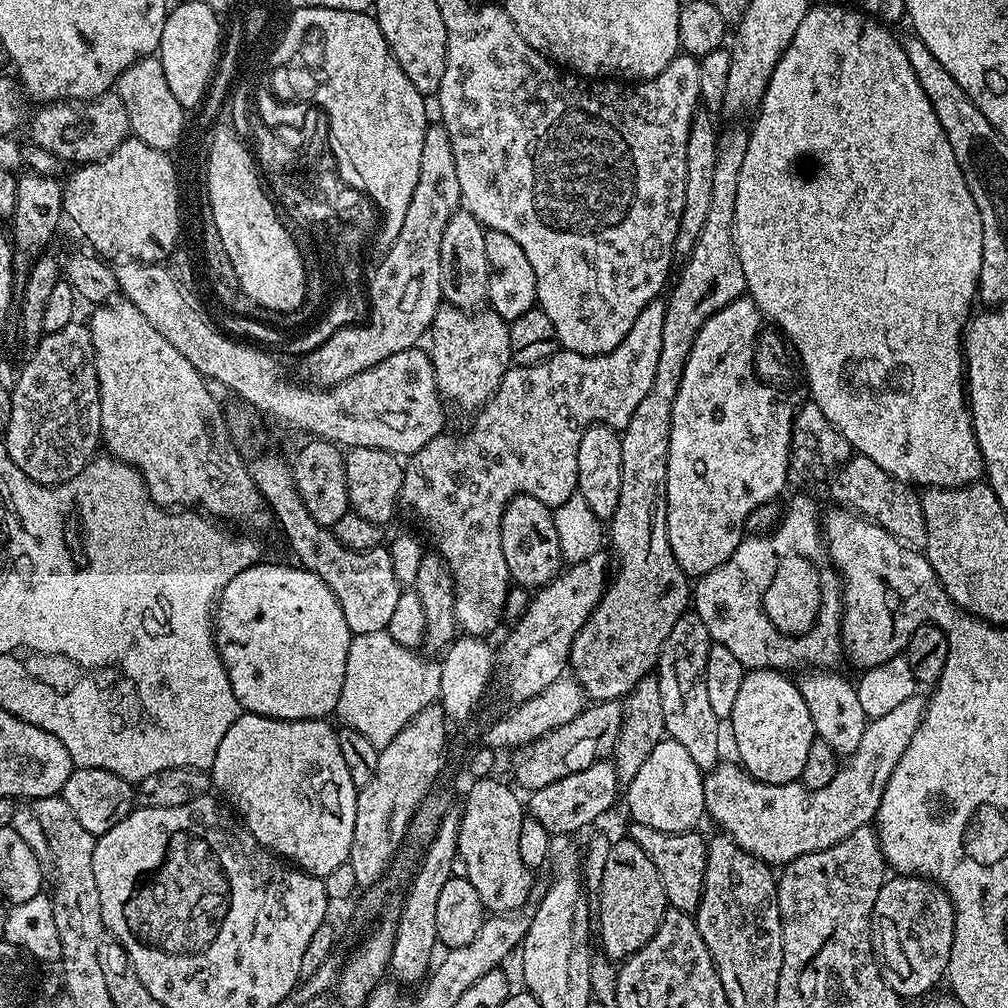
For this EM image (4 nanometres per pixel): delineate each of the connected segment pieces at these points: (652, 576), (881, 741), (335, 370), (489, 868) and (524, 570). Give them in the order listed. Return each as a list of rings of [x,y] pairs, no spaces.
[[[730,128],[725,130],[721,135],[720,149],[718,150],[718,166],[714,170],[714,191],[712,201],[710,201],[710,214],[706,218],[705,225],[702,226],[702,234],[698,236],[698,242],[694,246],[694,250],[683,261],[684,269],[680,272],[680,278],[676,282],[676,286],[667,293],[666,303],[664,309],[666,310],[666,318],[662,322],[662,354],[658,354],[658,370],[654,374],[654,382],[650,386],[650,390],[646,394],[646,398],[642,398],[642,402],[638,402],[638,410],[634,410],[634,418],[630,418],[630,422],[622,429],[621,448],[622,448],[622,486],[621,494],[618,501],[618,508],[615,510],[610,519],[610,548],[616,556],[620,559],[620,569],[616,572],[616,577],[611,577],[610,583],[605,587],[604,597],[600,599],[600,604],[594,611],[592,617],[584,623],[582,630],[574,638],[572,643],[572,651],[570,653],[570,668],[574,673],[574,678],[584,688],[585,697],[589,701],[599,702],[601,700],[620,700],[627,697],[632,688],[642,677],[649,675],[660,663],[660,651],[666,642],[666,638],[670,634],[670,630],[674,630],[674,622],[678,622],[678,618],[683,616],[690,608],[690,578],[682,570],[682,566],[678,566],[678,562],[674,558],[674,550],[670,550],[670,534],[668,533],[668,499],[666,498],[666,478],[668,477],[668,447],[670,446],[670,426],[672,425],[672,407],[674,406],[674,398],[678,394],[678,386],[682,382],[682,374],[684,367],[688,361],[690,350],[694,346],[694,340],[698,334],[698,330],[707,320],[710,319],[718,310],[722,310],[730,302],[734,302],[740,296],[745,295],[746,292],[746,278],[742,274],[742,262],[738,262],[738,254],[736,253],[736,243],[734,242],[734,202],[738,198],[738,174],[742,170],[742,158],[746,158],[746,146],[748,145],[749,129],[745,128]]]
[[[917,694],[915,696],[911,696],[910,698],[906,698],[906,702],[902,702],[902,706],[896,707],[895,710],[890,710],[890,714],[882,714],[882,718],[878,718],[877,720],[868,720],[868,725],[862,734],[862,742],[858,746],[858,750],[854,753],[854,755],[847,759],[845,764],[848,765],[846,765],[845,768],[844,765],[837,767],[834,778],[826,785],[825,788],[807,788],[805,784],[801,784],[799,782],[793,782],[791,784],[764,784],[761,780],[755,780],[754,777],[748,775],[739,763],[733,762],[733,764],[727,764],[727,762],[721,762],[717,764],[715,768],[711,769],[711,771],[705,775],[704,778],[705,813],[707,813],[710,817],[710,820],[712,816],[714,823],[720,824],[719,831],[723,833],[723,835],[731,838],[742,850],[746,850],[754,858],[763,860],[764,863],[769,866],[783,866],[789,864],[789,862],[791,862],[794,858],[805,856],[811,852],[818,853],[822,850],[826,850],[830,846],[834,846],[838,842],[842,842],[850,834],[854,834],[854,830],[871,825],[873,821],[875,821],[876,811],[882,802],[882,794],[886,790],[886,784],[890,782],[890,776],[894,774],[894,766],[898,766],[898,762],[902,758],[902,754],[906,750],[906,746],[910,746],[910,740],[914,738],[914,734],[918,730],[918,726],[924,721],[926,700],[925,697],[922,698],[922,696],[923,695]]]
[[[429,123],[422,142],[422,162],[418,162],[418,186],[414,186],[414,194],[410,207],[406,209],[406,219],[402,221],[402,230],[398,238],[383,253],[380,265],[366,280],[367,298],[370,305],[367,319],[363,323],[351,327],[340,328],[326,342],[303,357],[304,372],[311,383],[316,386],[331,386],[354,378],[354,374],[362,374],[378,362],[390,358],[390,354],[398,354],[407,348],[415,348],[421,343],[420,335],[427,333],[432,327],[432,319],[442,303],[442,230],[446,230],[446,222],[461,207],[460,187],[458,186],[458,166],[454,164],[454,146],[450,146],[450,134],[446,134],[443,123]]]
[[[497,778],[472,780],[464,796],[458,830],[458,857],[463,875],[478,890],[485,909],[492,914],[516,914],[532,892],[533,869],[522,862],[518,852],[518,834],[526,819],[526,808]]]
[[[516,496],[506,506],[500,527],[500,549],[513,585],[525,590],[539,590],[560,575],[565,559],[562,546],[558,546],[558,530],[552,521],[553,515],[553,509],[548,505],[529,496]]]

